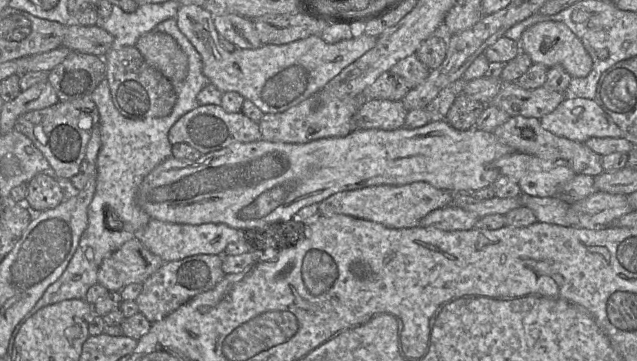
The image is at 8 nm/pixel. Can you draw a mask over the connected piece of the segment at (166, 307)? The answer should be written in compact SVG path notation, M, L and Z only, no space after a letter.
M199 254L164 262L143 282L142 291L135 302L139 312L154 323L162 320L198 294L213 289L224 276L221 255Z

